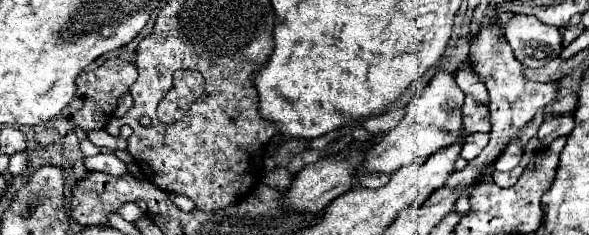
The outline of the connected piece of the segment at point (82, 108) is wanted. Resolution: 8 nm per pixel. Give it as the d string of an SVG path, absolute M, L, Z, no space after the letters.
M108 58L102 66L82 72L80 78L76 80L78 90L76 90L76 98L64 108L64 114L60 114L60 118L56 118L56 122L48 122L48 124L40 124L36 126L36 142L46 146L50 142L60 140L68 130L74 130L76 126L82 126L84 132L88 130L98 130L104 128L108 124L108 120L114 116L114 108L116 108L116 100L120 98L120 94L124 94L128 90L128 84L134 84L136 78L136 66L132 62L126 62L122 58Z

